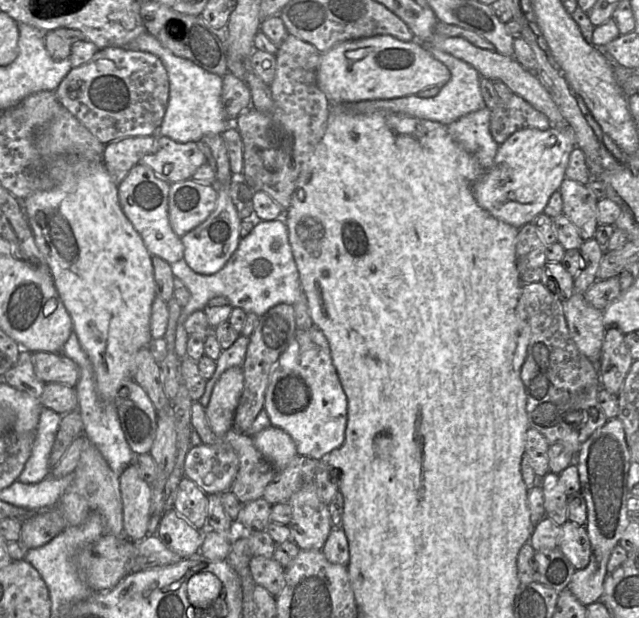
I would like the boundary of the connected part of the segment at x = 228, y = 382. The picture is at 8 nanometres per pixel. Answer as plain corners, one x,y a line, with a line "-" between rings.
242,367
224,371
212,390
205,409
208,424
217,437
223,437
233,428
235,411
244,389

